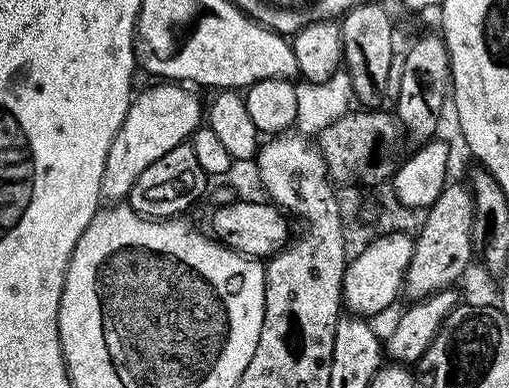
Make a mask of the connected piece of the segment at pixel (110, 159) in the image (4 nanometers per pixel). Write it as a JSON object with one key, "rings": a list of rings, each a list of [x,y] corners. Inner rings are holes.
{"rings":[[[159,82],[156,88],[147,88],[143,93],[136,95],[131,102],[131,109],[125,114],[125,118],[121,122],[121,126],[117,130],[117,134],[113,138],[113,142],[109,146],[109,154],[105,158],[105,170],[103,171],[103,177],[101,178],[101,196],[104,201],[107,202],[119,202],[124,198],[130,197],[131,187],[137,182],[137,178],[141,178],[141,174],[145,174],[145,170],[149,166],[153,166],[153,162],[157,162],[157,158],[162,158],[164,154],[169,154],[169,150],[173,150],[179,144],[188,143],[189,137],[196,128],[200,127],[201,124],[201,104],[199,108],[199,100],[191,92],[186,92],[186,87],[180,86],[175,82]]]}

